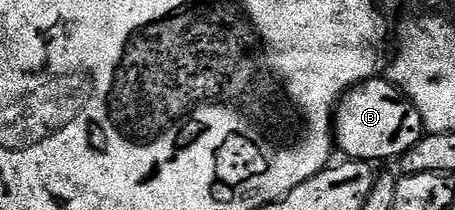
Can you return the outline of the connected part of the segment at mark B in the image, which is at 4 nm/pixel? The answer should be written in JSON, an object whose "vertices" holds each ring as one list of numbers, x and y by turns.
{"vertices":[[375,76,359,86,354,86,338,103,334,116,334,137,339,151,343,150,345,157,350,160,379,164,385,158,401,159,410,149,422,139,424,127,420,112,407,100,405,94,393,82,382,76]]}

